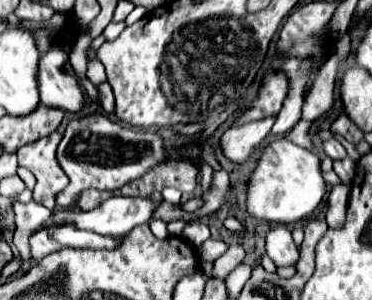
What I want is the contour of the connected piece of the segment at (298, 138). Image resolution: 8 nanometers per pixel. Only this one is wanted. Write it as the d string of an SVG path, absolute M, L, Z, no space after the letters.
M298 121L296 127L286 135L292 143L300 145L300 147L306 147L306 149L312 149L312 141L310 141L310 135L308 135L308 129L310 129L310 121Z

